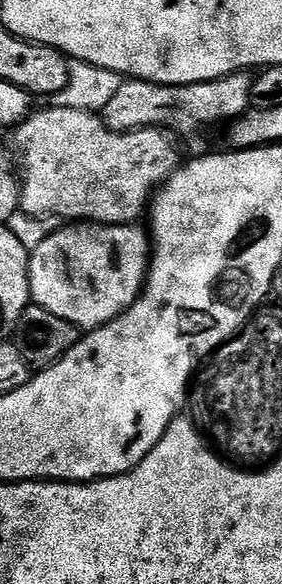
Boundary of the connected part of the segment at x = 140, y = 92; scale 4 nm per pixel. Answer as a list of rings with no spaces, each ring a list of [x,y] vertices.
[[[250,72],[235,74],[215,81],[192,83],[185,86],[163,86],[142,79],[124,80],[117,93],[107,101],[101,119],[112,131],[135,131],[144,127],[177,131],[193,131],[203,125],[232,121],[251,105],[254,76]]]

